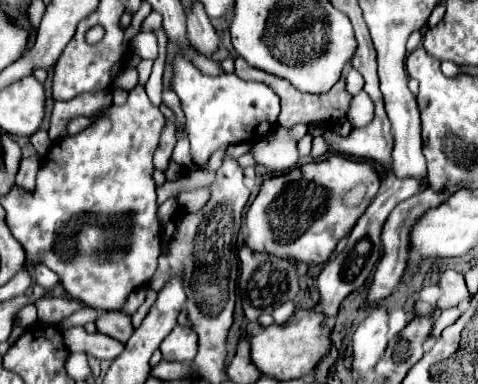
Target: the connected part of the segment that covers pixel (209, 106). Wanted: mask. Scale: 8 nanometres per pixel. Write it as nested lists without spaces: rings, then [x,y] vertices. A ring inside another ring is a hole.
[[[181,58],[175,60],[173,72],[173,90],[179,96],[187,118],[185,130],[189,134],[191,156],[195,164],[207,162],[215,150],[227,148],[229,144],[257,142],[257,138],[263,138],[275,128],[279,100],[269,86],[261,82],[247,82],[235,74],[225,72],[219,76],[207,76],[201,74],[191,62]]]

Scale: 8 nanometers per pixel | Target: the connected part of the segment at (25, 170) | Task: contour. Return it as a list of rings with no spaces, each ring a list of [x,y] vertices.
[[[33,156],[33,158],[27,158],[27,160],[21,160],[21,166],[19,166],[19,174],[17,174],[17,186],[21,186],[23,190],[33,190],[33,184],[35,184],[35,176],[37,176],[37,170],[39,170],[41,162],[39,162],[39,156]]]

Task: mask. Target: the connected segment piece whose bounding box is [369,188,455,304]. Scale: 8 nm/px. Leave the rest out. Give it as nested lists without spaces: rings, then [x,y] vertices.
[[[429,188],[423,191],[421,194],[415,195],[401,203],[399,203],[393,212],[389,214],[389,220],[385,220],[383,224],[383,232],[381,232],[381,240],[383,240],[383,258],[379,260],[377,264],[377,272],[373,276],[373,282],[371,282],[371,290],[369,290],[369,302],[371,304],[377,304],[381,302],[383,298],[387,298],[393,288],[397,286],[403,270],[405,270],[405,264],[409,260],[409,228],[411,224],[421,216],[421,212],[426,212],[429,208],[438,206],[453,194],[455,190],[451,192],[437,192]]]

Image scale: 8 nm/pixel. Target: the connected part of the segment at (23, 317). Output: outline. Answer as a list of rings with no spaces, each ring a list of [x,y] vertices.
[[[27,304],[27,306],[23,306],[23,308],[17,312],[15,320],[17,320],[17,318],[19,318],[19,323],[22,324],[23,327],[27,327],[29,324],[33,324],[33,322],[37,320],[35,304]]]

